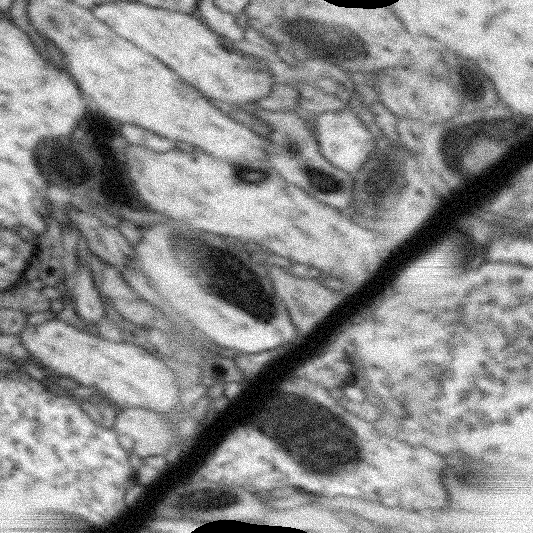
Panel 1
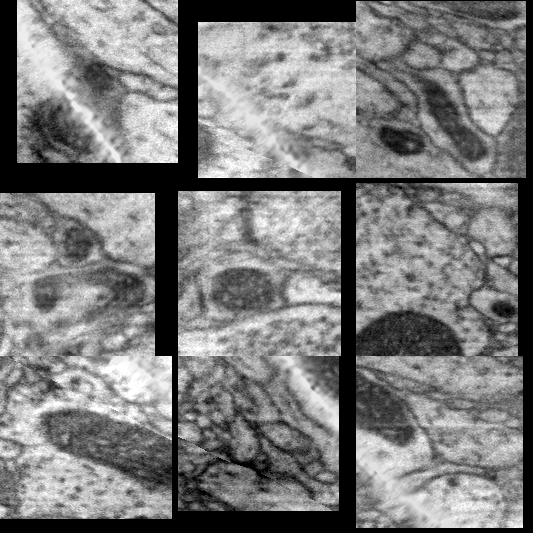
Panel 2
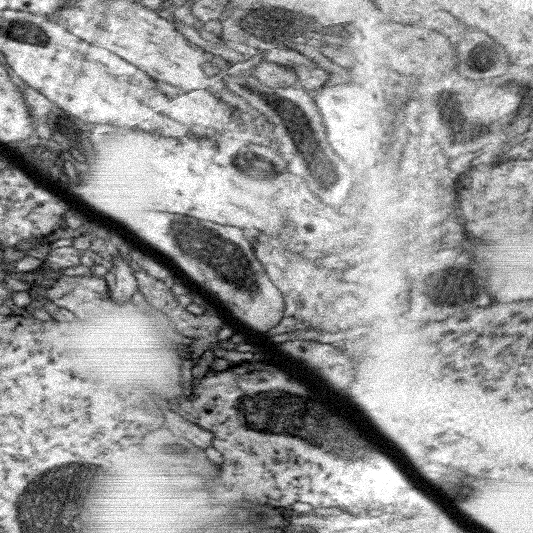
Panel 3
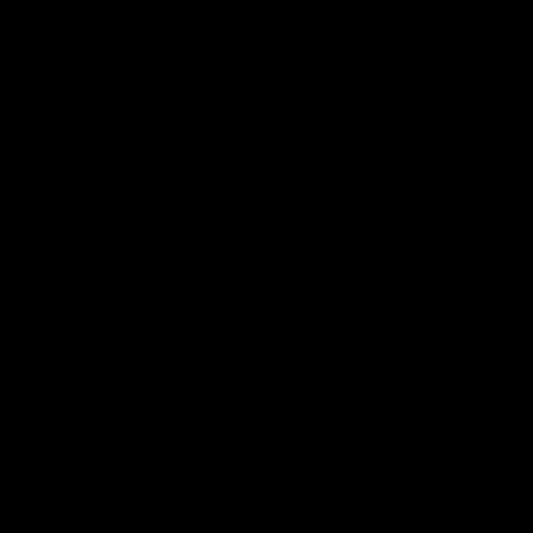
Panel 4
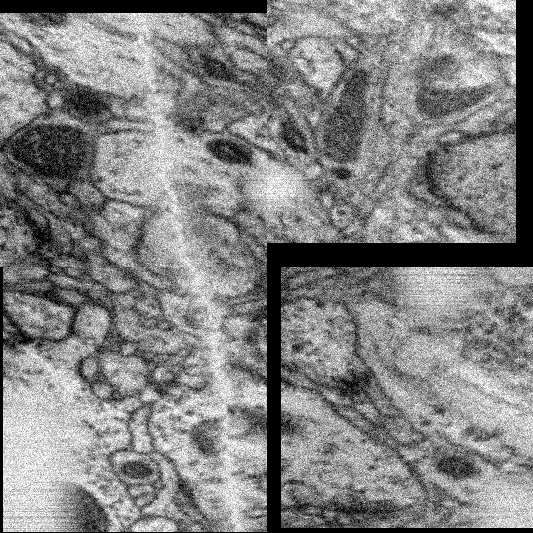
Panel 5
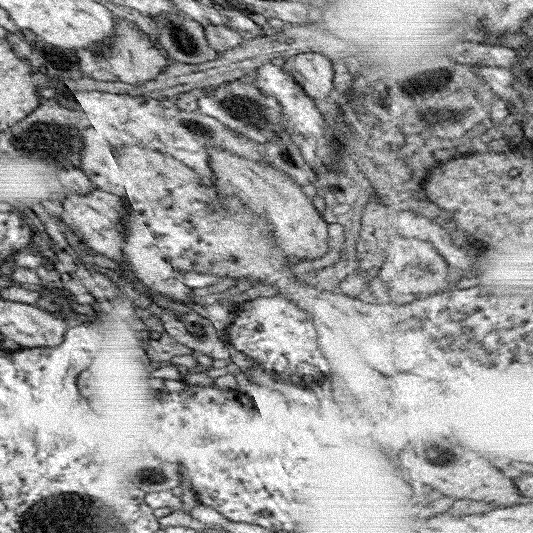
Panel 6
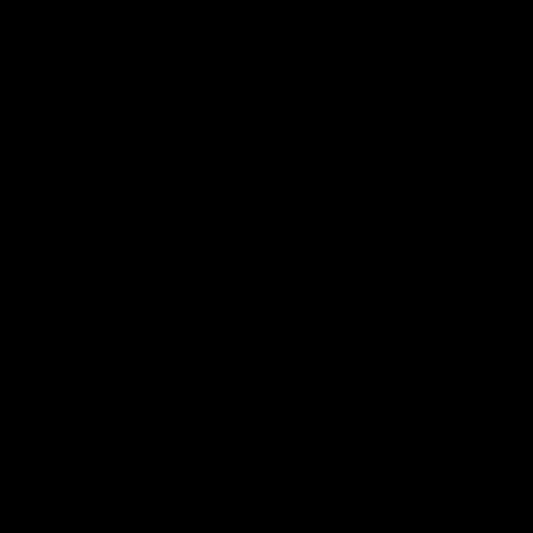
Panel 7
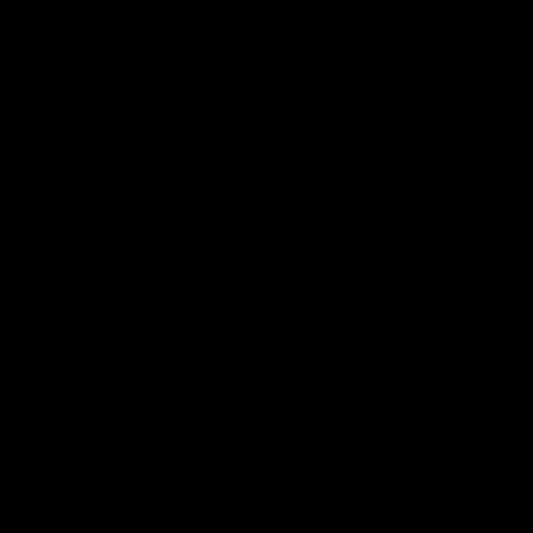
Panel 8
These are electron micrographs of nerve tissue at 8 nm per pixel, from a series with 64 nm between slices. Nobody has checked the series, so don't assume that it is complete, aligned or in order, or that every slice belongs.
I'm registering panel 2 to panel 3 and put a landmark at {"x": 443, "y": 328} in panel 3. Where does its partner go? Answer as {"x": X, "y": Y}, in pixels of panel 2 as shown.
{"x": 234, "y": 326}

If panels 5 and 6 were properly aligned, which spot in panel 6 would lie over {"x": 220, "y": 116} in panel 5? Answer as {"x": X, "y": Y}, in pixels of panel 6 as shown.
{"x": 197, "y": 94}

